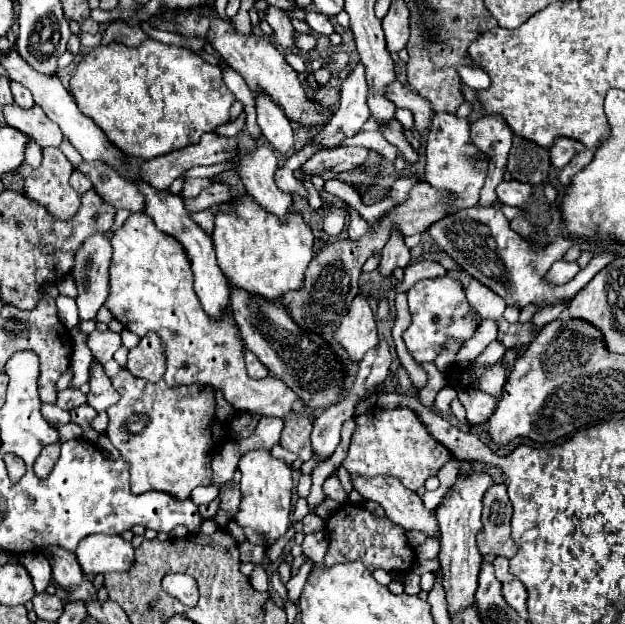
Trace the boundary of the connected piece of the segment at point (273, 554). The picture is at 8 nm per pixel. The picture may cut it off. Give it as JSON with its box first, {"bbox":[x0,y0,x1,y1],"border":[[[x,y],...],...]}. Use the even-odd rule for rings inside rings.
{"bbox":[268,528,296,563],"border":[[[290,528],[288,533],[283,537],[279,538],[269,549],[268,549],[268,557],[271,563],[274,563],[278,560],[280,555],[282,555],[284,548],[286,547],[289,540],[294,536],[296,531],[294,528]]]}

